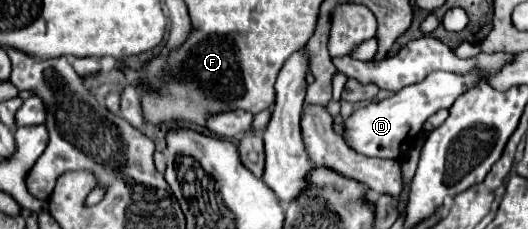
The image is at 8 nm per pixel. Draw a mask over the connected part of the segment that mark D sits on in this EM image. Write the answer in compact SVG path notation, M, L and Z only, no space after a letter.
M431 72L425 80L405 86L385 100L369 102L367 106L355 110L347 120L343 120L343 140L349 144L351 150L359 154L403 160L415 138L421 134L425 120L437 110L449 108L461 94L461 90L465 90L465 86L473 82L473 78L475 74L469 74L469 78L457 78L451 72Z

